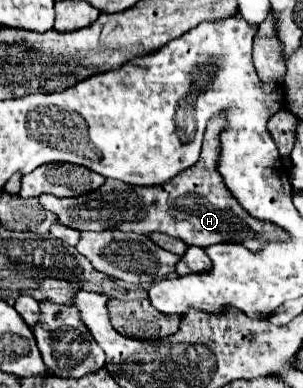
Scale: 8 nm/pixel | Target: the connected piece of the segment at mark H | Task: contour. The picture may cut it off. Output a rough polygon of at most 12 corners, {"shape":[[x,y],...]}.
{"shape":[[223,115],[197,165],[163,185],[107,179],[41,195],[77,231],[159,231],[257,251],[285,237],[245,215],[215,169]]}

